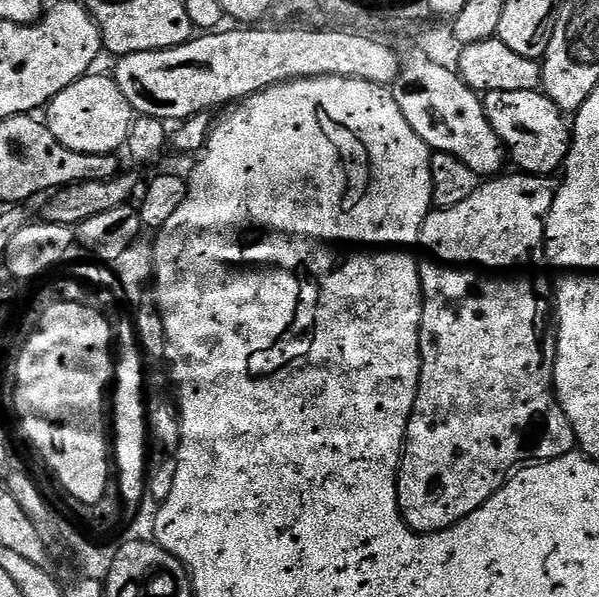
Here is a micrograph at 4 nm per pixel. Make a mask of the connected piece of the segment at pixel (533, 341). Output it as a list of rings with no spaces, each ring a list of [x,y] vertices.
[[[502,173],[497,177],[479,182],[476,193],[460,201],[460,205],[431,210],[418,237],[418,247],[421,248],[420,274],[422,277],[422,320],[418,326],[422,372],[414,408],[406,426],[402,465],[398,469],[398,507],[402,511],[402,519],[405,523],[419,533],[443,531],[449,527],[455,527],[464,517],[468,517],[473,511],[485,505],[506,484],[507,479],[519,465],[527,461],[564,457],[576,447],[572,425],[564,409],[555,405],[554,398],[554,362],[558,352],[558,332],[552,298],[552,279],[546,276],[548,264],[545,218],[552,209],[556,187],[553,182],[550,184],[551,180],[545,175],[506,174]]]

